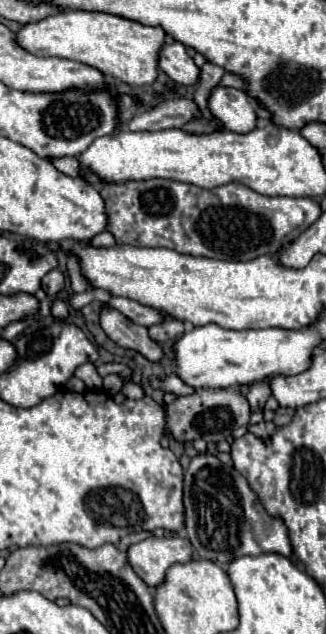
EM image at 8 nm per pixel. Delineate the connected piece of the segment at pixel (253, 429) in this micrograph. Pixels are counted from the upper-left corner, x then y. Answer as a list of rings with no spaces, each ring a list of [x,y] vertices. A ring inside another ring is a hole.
[[[261,422],[255,426],[249,426],[249,432],[259,436],[259,438],[269,438],[275,432],[275,424],[273,422]]]

